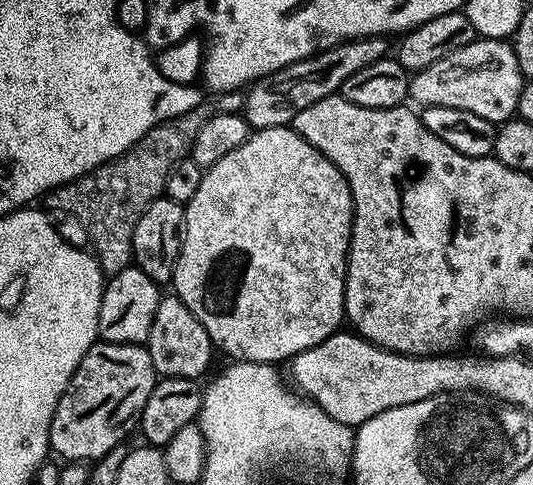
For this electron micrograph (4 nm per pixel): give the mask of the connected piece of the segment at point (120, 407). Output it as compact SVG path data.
M100 341L92 345L86 355L82 355L82 363L74 371L66 391L58 399L58 407L50 423L48 443L53 454L57 453L68 463L94 463L110 451L110 447L121 444L125 440L123 425L135 418L143 409L146 399L150 399L150 391L154 391L158 374L150 359L147 348L139 345L115 345L112 341Z

